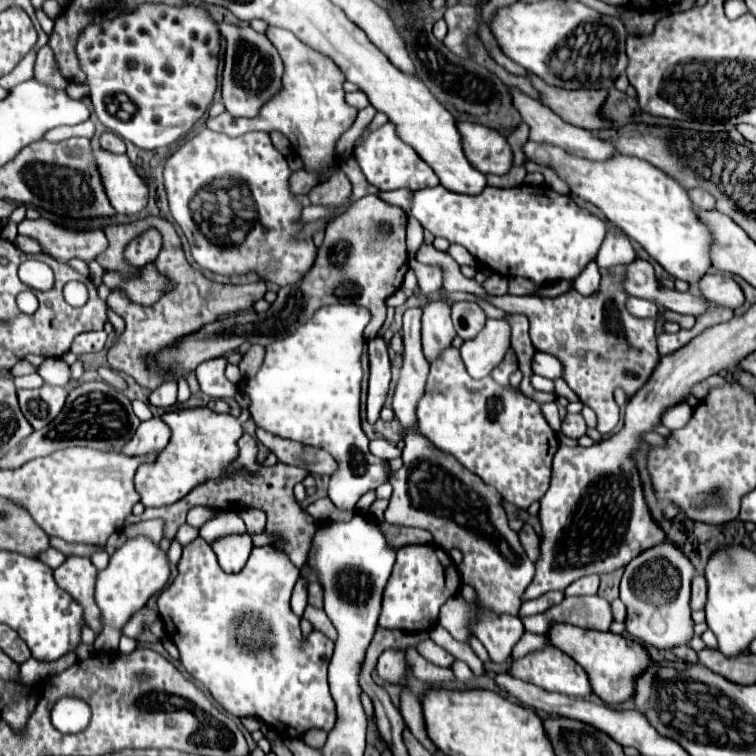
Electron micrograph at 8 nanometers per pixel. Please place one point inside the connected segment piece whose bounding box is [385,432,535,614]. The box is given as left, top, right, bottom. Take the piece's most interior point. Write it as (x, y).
(432, 491)

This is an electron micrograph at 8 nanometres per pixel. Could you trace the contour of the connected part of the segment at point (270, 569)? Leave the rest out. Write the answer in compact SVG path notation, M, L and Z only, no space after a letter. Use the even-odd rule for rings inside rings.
M195 538L193 542L183 546L183 556L177 564L177 570L177 578L157 598L159 616L165 622L167 636L181 652L183 668L211 692L215 702L219 702L229 714L237 718L261 718L285 738L301 738L311 728L331 732L331 728L335 728L337 724L337 710L327 684L327 666L333 654L333 642L316 630L303 636L299 628L301 618L295 616L289 606L291 590L299 578L299 568L289 560L287 552L277 546L253 546L245 568L237 574L227 574L217 564L211 546L203 538ZM247 614L271 628L273 644L269 650L243 652L237 646L233 636L233 622L245 618Z

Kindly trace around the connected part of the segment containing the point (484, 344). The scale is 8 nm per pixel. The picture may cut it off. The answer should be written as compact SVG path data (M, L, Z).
M489 318L483 332L461 346L461 358L471 378L485 378L491 374L511 348L509 336L507 320Z

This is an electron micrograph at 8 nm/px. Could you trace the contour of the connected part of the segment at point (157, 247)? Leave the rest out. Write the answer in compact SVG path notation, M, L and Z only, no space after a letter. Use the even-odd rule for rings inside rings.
M149 228L147 232L133 238L127 248L127 264L149 264L157 260L161 252L161 234L155 228Z

